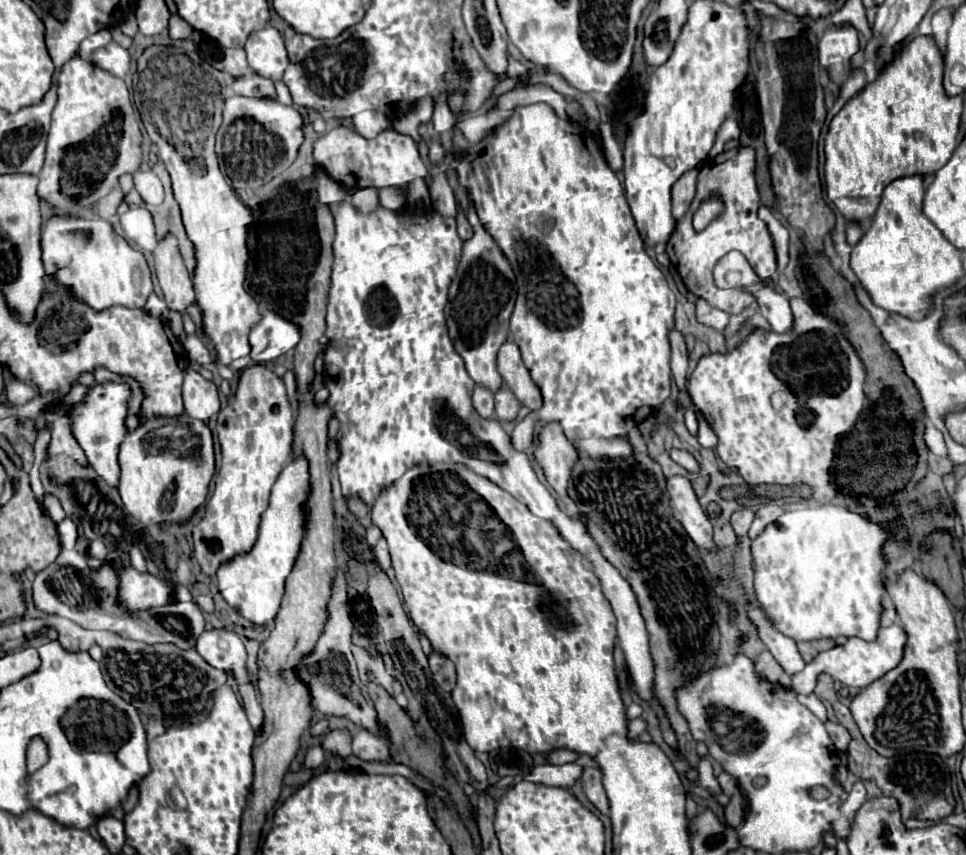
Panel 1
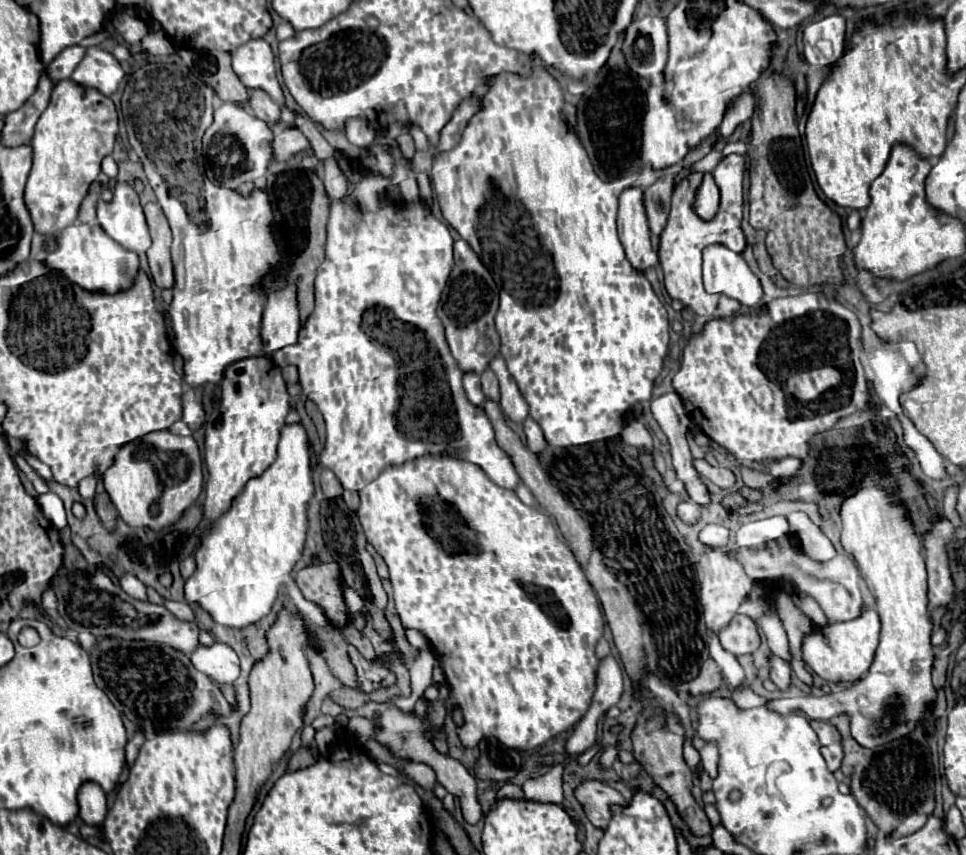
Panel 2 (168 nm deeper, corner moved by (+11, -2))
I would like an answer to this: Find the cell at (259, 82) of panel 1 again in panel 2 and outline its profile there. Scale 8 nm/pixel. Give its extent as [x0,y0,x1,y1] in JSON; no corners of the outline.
[248,89,280,125]

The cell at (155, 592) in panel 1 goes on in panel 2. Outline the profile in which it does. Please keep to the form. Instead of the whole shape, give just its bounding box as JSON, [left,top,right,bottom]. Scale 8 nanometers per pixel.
[120,573,146,599]

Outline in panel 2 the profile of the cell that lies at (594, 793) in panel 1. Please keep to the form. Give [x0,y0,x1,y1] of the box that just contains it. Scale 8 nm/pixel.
[574,779,624,829]

